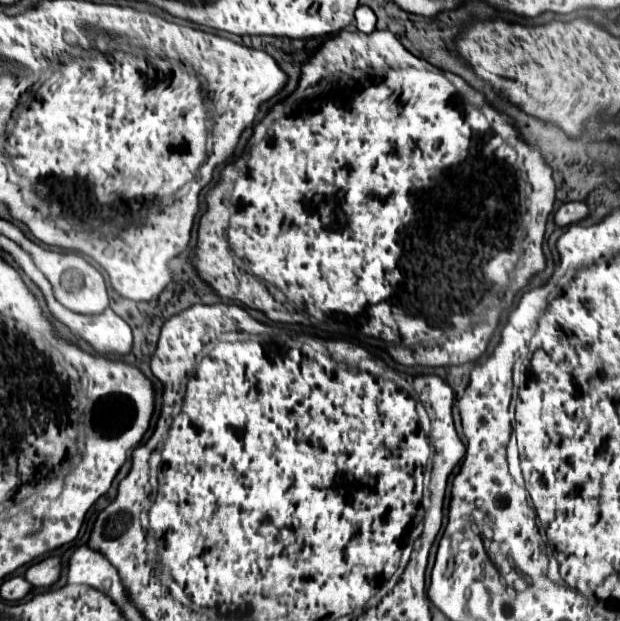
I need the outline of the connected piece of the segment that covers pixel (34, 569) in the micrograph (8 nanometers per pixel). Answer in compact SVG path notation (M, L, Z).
M50 556L50 558L44 558L44 560L36 562L36 564L32 564L32 566L26 570L26 580L28 580L32 586L46 588L46 586L52 586L54 582L58 582L60 572L62 572L60 558L58 558L58 556Z

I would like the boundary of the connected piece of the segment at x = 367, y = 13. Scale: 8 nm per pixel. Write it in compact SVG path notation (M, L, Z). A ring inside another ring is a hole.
M358 6L358 10L356 10L356 28L360 32L366 32L366 34L374 32L376 16L374 16L374 12L368 6Z

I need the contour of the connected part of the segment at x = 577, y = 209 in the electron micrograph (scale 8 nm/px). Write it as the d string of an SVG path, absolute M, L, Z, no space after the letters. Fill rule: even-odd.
M568 202L558 208L554 220L558 226L570 226L570 224L576 224L576 222L588 218L588 216L590 216L590 208L584 202Z

